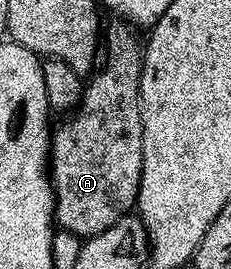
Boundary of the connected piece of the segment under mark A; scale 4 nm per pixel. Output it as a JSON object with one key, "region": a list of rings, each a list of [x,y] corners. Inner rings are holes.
{"region":[[[124,20],[107,23],[106,33],[102,38],[102,62],[104,67],[93,69],[90,77],[83,83],[80,95],[80,105],[67,115],[68,118],[60,127],[53,129],[50,134],[50,185],[54,195],[54,222],[59,229],[74,232],[82,240],[92,238],[95,234],[106,232],[113,224],[125,217],[135,207],[136,197],[140,195],[140,177],[142,176],[142,116],[140,115],[140,67],[142,65],[142,42],[136,39],[136,34],[131,25]]]}

